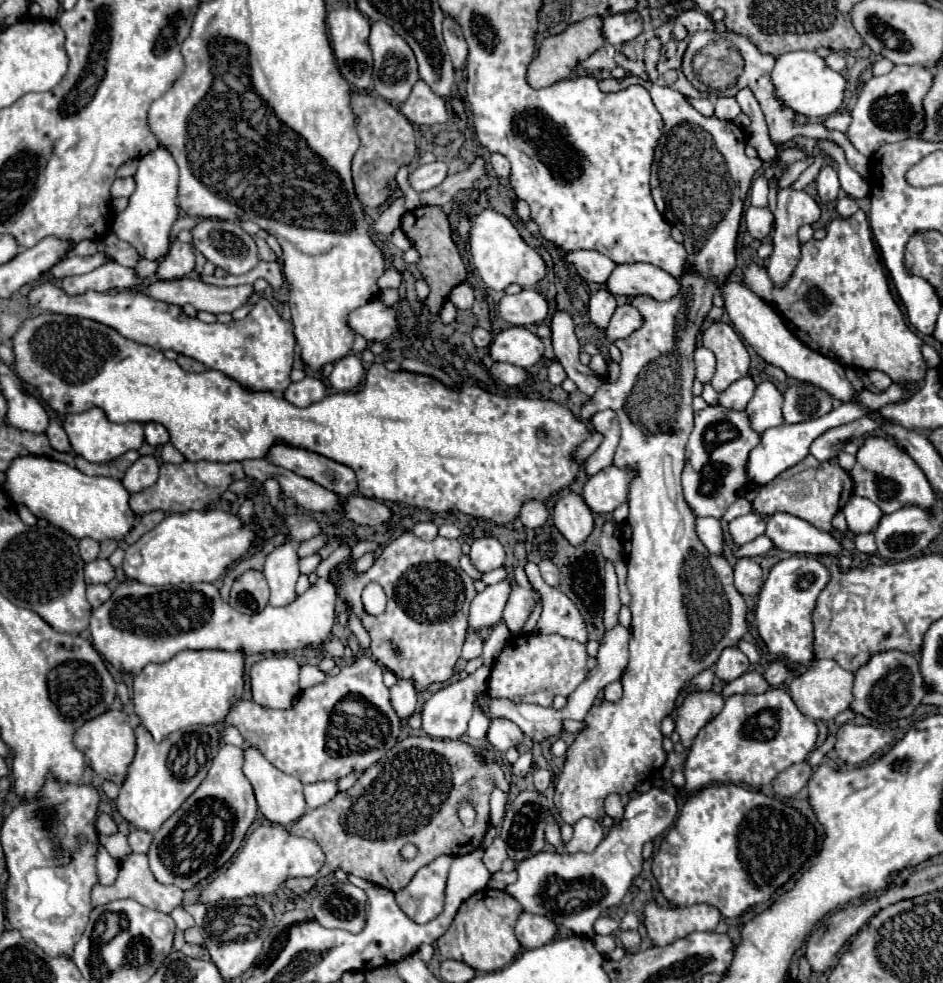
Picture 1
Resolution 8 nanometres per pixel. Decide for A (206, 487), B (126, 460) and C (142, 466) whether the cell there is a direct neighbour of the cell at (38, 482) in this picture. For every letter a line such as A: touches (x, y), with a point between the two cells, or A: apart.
A: touches (131, 506)
B: touches (95, 475)
C: touches (125, 486)

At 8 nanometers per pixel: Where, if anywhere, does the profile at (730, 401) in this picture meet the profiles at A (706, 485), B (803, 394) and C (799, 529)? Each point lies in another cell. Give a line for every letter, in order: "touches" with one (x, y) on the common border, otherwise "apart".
A: touches (731, 409)
B: apart
C: apart

